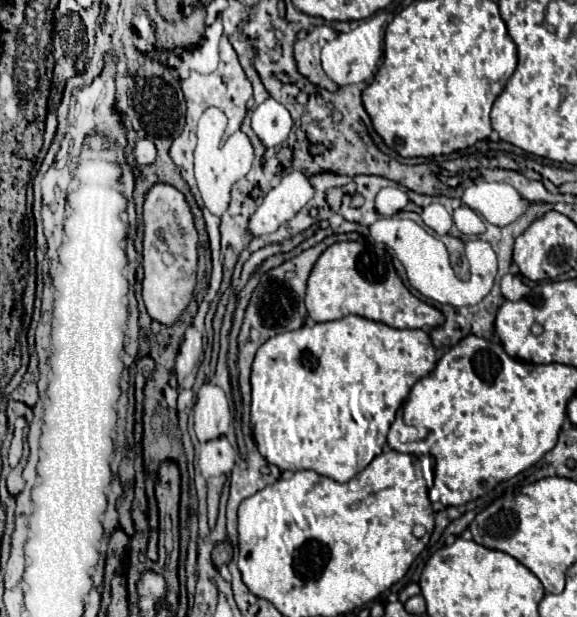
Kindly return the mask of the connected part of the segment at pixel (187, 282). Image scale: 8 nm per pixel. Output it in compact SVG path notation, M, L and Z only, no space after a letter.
M153 184L143 200L143 302L153 320L171 326L191 302L197 282L197 248L199 234L185 196L171 184Z

